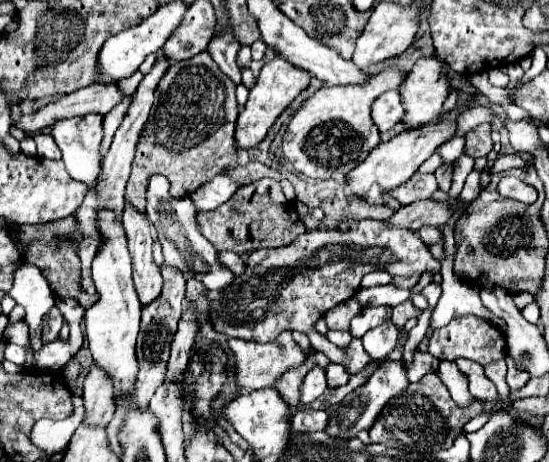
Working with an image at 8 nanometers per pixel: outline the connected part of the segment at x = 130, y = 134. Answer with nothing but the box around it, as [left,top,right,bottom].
[74,52,170,294]

